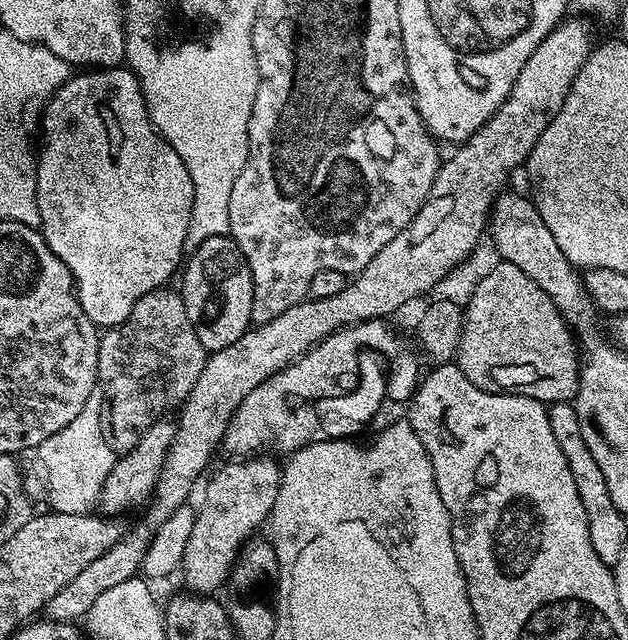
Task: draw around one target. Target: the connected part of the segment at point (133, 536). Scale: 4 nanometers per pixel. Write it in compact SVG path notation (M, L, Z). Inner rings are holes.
M582 17L570 18L563 18L558 26L550 30L548 37L544 37L544 41L536 45L532 57L528 57L524 69L520 69L520 77L516 77L508 97L495 115L480 130L474 132L471 139L461 144L455 150L458 152L447 163L445 160L439 166L433 189L425 199L424 205L417 211L416 217L400 233L396 233L396 236L392 237L392 240L388 241L375 257L372 257L368 265L358 272L340 293L336 293L334 297L302 300L290 306L272 321L251 327L227 348L211 352L207 356L199 380L196 381L189 397L179 410L180 417L175 422L173 443L167 451L167 459L156 481L153 496L145 508L146 516L131 531L129 528L123 534L122 540L112 545L108 553L104 553L104 557L96 557L96 561L91 561L86 568L80 569L80 573L76 573L76 577L72 577L72 581L68 581L68 585L64 585L60 593L56 593L56 597L44 609L45 614L51 615L49 616L51 620L59 624L85 620L87 613L92 610L93 603L96 602L96 597L100 597L100 593L108 593L115 585L131 582L139 574L144 561L144 553L148 553L148 545L154 540L154 534L164 525L164 521L168 521L168 517L176 513L176 509L189 502L188 497L196 479L207 467L216 442L219 444L225 438L231 417L239 407L240 401L252 389L262 384L268 377L282 371L283 368L289 367L299 356L306 354L311 347L334 331L370 319L389 318L388 315L436 286L450 270L458 266L477 247L482 235L485 236L490 208L494 200L509 184L506 182L509 181L510 174L517 167L521 168L525 164L540 133L548 129L552 117L556 117L560 105L564 105L564 97L568 97L568 89L572 89L572 81L576 81L576 73L580 73L584 61L590 55L592 42L590 43L590 27L585 23L587 20Z

